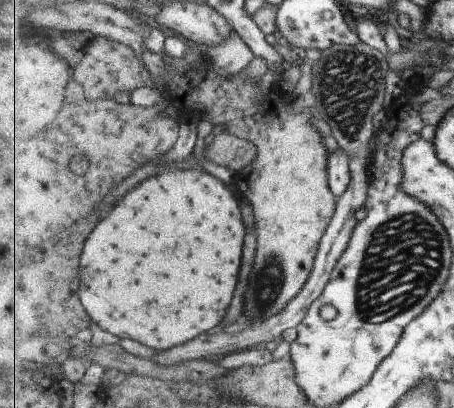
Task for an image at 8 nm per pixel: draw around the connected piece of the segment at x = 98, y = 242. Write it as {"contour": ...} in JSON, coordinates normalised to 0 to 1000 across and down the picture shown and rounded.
{"contour":[[[401,404],[388,417],[379,412],[330,434],[330,441],[313,444],[297,463],[280,468],[273,475],[273,490],[269,495],[260,490],[247,510],[251,515],[238,525],[238,534],[225,539],[216,549],[216,559],[203,569],[203,578],[194,583],[194,598],[185,608],[185,627],[181,627],[181,642],[176,642],[181,647],[176,652],[176,686],[181,686],[176,696],[178,735],[189,765],[207,779],[207,789],[216,789],[222,806],[229,804],[229,809],[238,809],[238,814],[247,814],[256,824],[291,828],[300,838],[313,838],[313,843],[322,843],[330,853],[348,853],[348,858],[383,853],[392,843],[427,833],[432,824],[476,804],[498,779],[498,765],[502,765],[507,740],[515,730],[515,716],[520,716],[520,701],[524,701],[524,676],[529,676],[529,647],[533,647],[533,608],[537,608],[537,583],[542,583],[542,549],[537,549],[533,510],[520,495],[511,466],[456,419],[432,417]]]}

